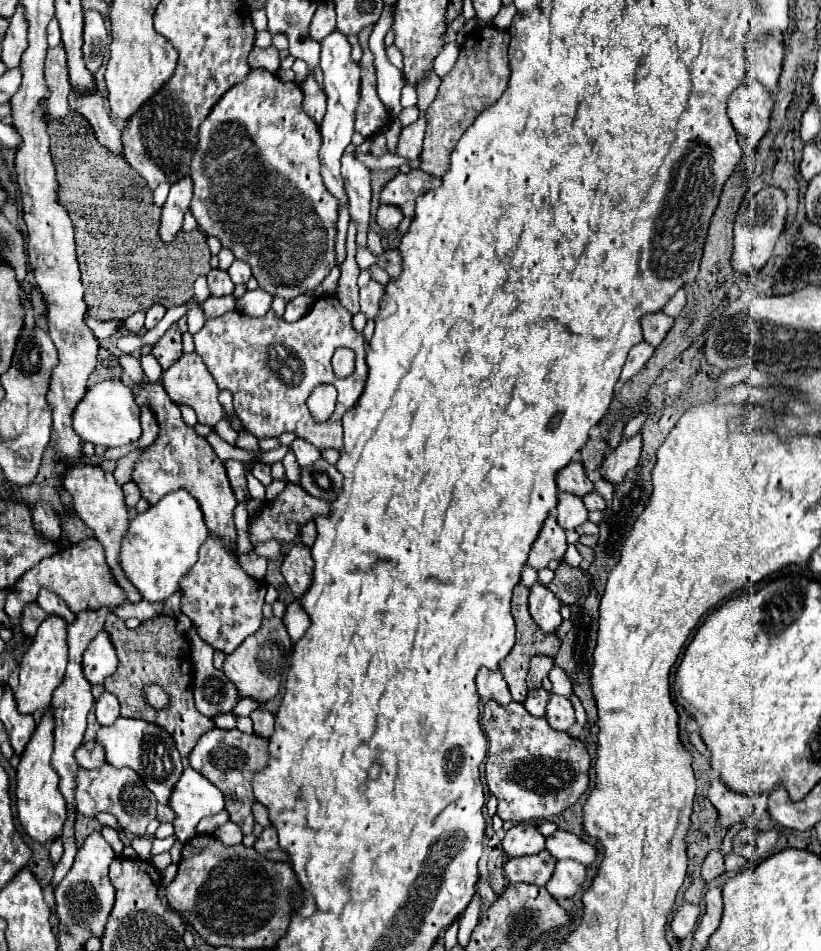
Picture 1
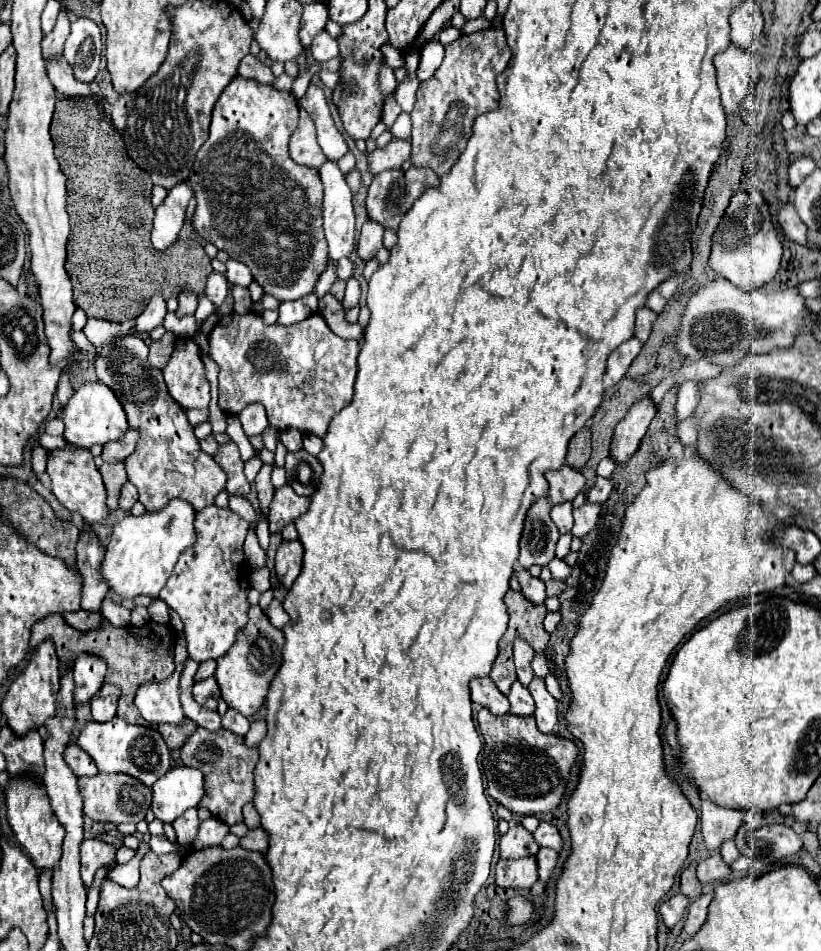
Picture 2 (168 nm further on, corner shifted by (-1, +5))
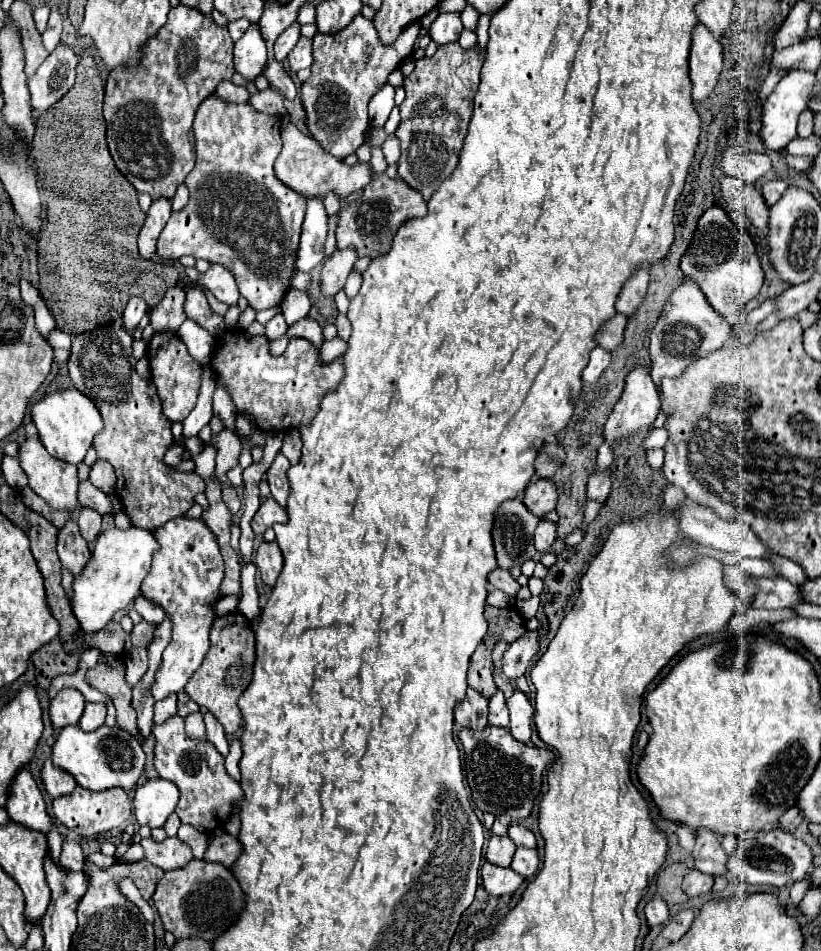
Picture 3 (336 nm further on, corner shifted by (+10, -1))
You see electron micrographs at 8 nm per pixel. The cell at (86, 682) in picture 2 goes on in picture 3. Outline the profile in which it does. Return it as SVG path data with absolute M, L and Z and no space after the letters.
M63 688L57 692L57 696L49 702L49 718L53 730L59 730L63 726L77 726L79 718L83 714L85 698L75 688Z

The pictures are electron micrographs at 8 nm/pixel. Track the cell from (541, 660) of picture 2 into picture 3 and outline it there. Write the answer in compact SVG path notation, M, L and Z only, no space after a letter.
M525 632L519 640L515 640L505 656L503 656L503 672L507 678L519 678L525 676L531 658L539 652L539 634L537 632Z

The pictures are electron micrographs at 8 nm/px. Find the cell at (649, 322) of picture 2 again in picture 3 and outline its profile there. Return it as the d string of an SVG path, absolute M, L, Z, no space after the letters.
M615 314L613 318L609 318L607 322L601 324L599 332L595 334L595 340L601 348L611 350L617 348L617 344L621 344L621 336L623 336L623 328L625 328L625 320L627 316L623 314Z

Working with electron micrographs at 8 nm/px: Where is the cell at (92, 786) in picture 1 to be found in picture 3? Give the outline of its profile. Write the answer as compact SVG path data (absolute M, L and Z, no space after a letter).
M77 786L69 796L53 800L53 816L75 834L91 838L113 828L123 830L131 816L131 802L127 798L127 792L121 788L111 788L109 792L89 792L87 788Z

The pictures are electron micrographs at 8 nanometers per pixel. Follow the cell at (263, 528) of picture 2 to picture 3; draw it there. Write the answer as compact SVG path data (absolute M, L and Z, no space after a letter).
M251 562L245 564L241 570L241 602L237 608L249 622L253 622L261 614L257 602L257 590L255 590L255 572L257 568Z

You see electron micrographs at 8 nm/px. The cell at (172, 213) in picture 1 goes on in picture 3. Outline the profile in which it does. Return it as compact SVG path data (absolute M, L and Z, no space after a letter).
M159 198L151 204L147 212L147 220L139 232L139 254L143 258L153 258L155 256L155 246L161 230L165 228L167 220L171 216L171 202L165 198Z

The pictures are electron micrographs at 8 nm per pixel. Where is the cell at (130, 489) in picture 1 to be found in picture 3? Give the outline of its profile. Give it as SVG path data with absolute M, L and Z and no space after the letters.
M89 480L81 482L79 484L79 504L81 506L87 506L87 508L93 508L101 514L109 514L111 512L111 502L109 502L109 496L103 494L101 490L93 488L93 484L89 484Z

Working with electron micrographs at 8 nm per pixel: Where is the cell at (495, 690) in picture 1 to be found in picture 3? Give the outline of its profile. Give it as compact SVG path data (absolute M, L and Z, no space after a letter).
M469 688L463 702L457 704L455 708L455 722L471 730L481 730L487 726L485 712L487 712L487 700L479 692L473 692Z

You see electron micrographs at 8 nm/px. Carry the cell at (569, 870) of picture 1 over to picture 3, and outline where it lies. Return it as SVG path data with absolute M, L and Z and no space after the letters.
M517 848L515 854L513 854L513 862L511 862L511 868L525 876L525 878L531 878L537 868L539 868L539 858L537 858L537 850L531 850L531 848Z

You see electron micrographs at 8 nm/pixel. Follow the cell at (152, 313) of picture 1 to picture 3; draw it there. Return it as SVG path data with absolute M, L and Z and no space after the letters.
M139 296L131 298L131 300L127 302L127 306L125 306L125 312L123 312L123 324L125 324L125 328L127 328L127 330L137 328L139 320L141 320L145 314L147 314L147 304L145 304Z

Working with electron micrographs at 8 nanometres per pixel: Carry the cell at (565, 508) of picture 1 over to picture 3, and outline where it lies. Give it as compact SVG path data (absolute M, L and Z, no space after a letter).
M541 520L535 534L533 534L533 544L537 548L537 552L547 552L551 548L551 544L555 542L555 530L557 530L557 524L555 522L545 522Z

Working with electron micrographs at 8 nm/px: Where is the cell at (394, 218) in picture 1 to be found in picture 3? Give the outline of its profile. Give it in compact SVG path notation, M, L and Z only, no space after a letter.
M351 248L337 250L323 264L323 270L321 270L321 292L325 296L335 296L343 288L343 284L345 284L345 280L347 280L347 276L349 276L349 272L351 272L355 262L357 262L357 256L355 256L355 252L351 252Z

